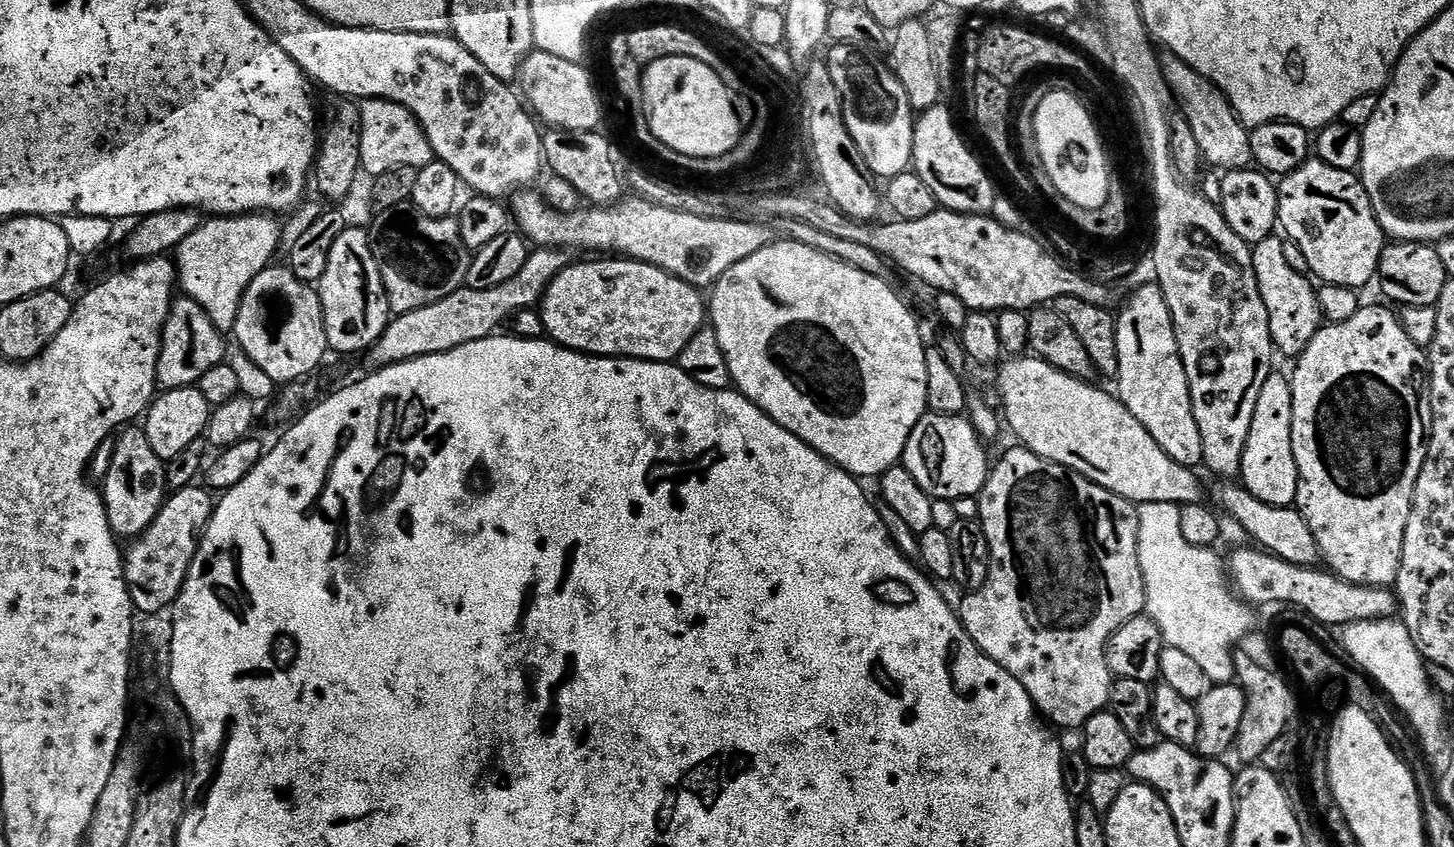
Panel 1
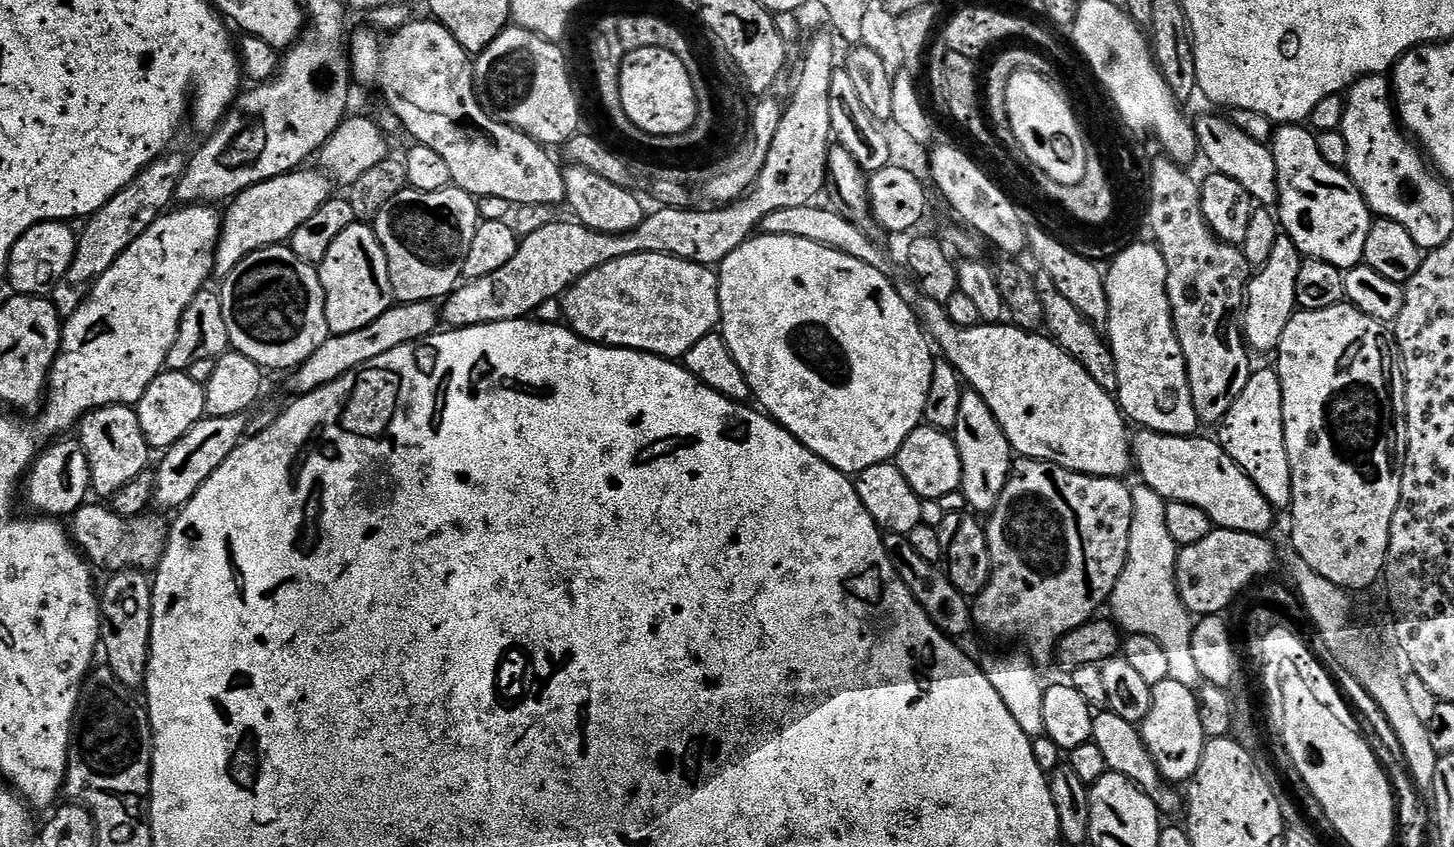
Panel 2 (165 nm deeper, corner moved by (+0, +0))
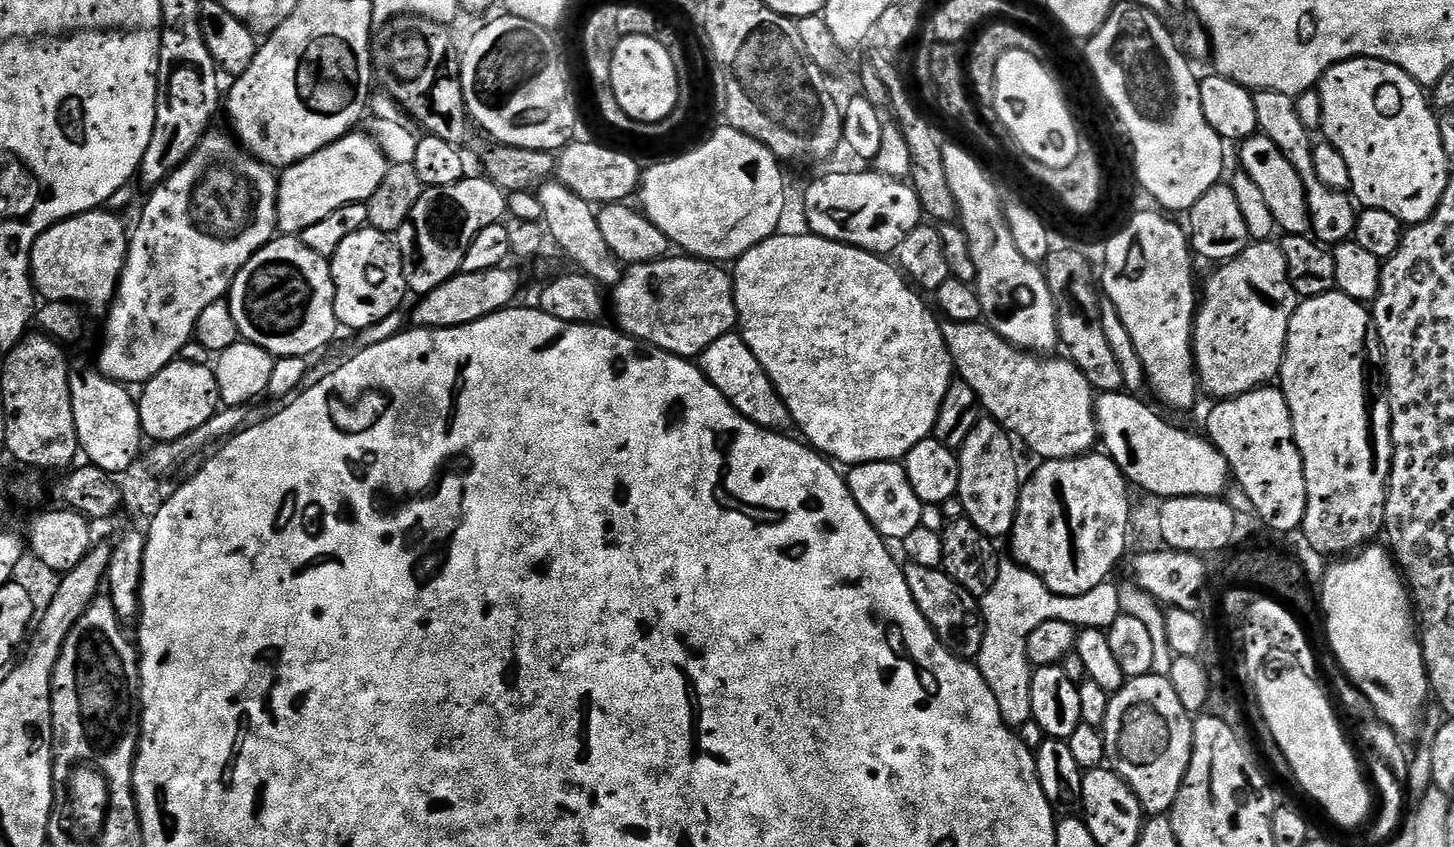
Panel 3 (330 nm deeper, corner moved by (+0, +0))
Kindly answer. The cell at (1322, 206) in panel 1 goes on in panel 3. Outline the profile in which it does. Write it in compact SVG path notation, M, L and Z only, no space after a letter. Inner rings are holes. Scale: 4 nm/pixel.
M1274 90L1256 92L1254 110L1258 110L1259 131L1268 136L1270 142L1274 142L1274 146L1278 146L1278 150L1282 150L1286 154L1286 158L1290 158L1290 166L1294 166L1294 170L1298 170L1298 174L1303 178L1304 184L1308 188L1308 209L1312 219L1311 235L1325 246L1343 244L1355 233L1358 208L1348 192L1334 190L1316 179L1314 158L1312 157L1314 147L1314 139L1312 140L1312 138L1314 136L1306 126L1302 126L1295 99L1286 94L1278 94Z

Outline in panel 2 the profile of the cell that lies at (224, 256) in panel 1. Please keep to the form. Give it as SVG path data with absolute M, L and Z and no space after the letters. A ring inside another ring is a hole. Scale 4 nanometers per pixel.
M320 170L304 171L288 172L284 176L276 176L273 180L250 186L227 205L228 213L226 211L223 213L220 239L217 240L214 249L214 272L217 277L223 278L230 275L234 266L238 266L238 262L242 262L242 258L246 258L258 250L291 241L294 230L298 230L298 226L302 226L302 222L306 222L330 199L333 195L332 190L334 190L332 180Z

